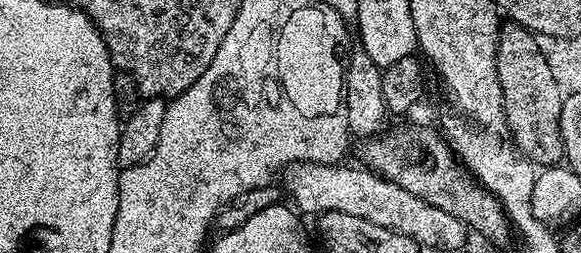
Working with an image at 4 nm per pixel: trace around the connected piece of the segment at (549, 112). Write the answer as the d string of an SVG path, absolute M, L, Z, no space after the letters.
M516 23L506 24L498 39L497 69L507 127L517 150L537 167L560 166L565 155L560 134L563 92L551 75L534 34Z

